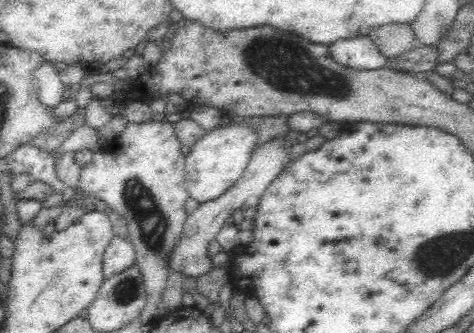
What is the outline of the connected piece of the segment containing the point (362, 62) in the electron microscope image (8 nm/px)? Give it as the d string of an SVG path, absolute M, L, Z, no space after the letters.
M368 35L336 40L327 47L335 62L353 70L383 68L388 59Z

